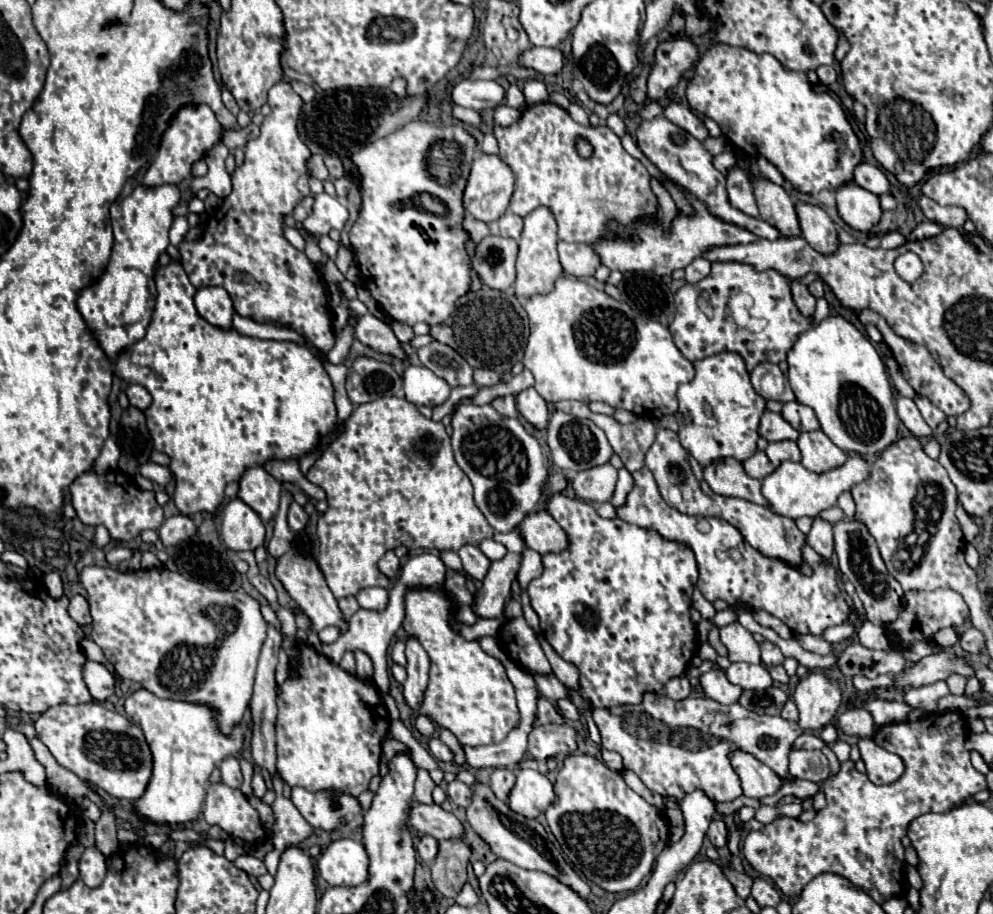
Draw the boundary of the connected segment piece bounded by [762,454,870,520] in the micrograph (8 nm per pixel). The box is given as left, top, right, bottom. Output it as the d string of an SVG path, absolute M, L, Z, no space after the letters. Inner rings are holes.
M852 454L844 466L834 468L826 474L814 474L806 470L800 462L782 462L772 474L768 474L762 480L762 494L768 500L770 510L778 516L786 516L792 520L800 516L814 518L822 510L834 506L842 492L848 492L854 484L864 482L868 474L870 474L870 464L866 464L866 460L860 454Z

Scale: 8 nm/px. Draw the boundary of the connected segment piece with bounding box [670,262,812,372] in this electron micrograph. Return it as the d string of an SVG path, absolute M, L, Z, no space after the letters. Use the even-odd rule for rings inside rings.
M714 262L710 276L696 284L686 284L674 294L674 304L676 304L676 316L670 322L670 334L674 338L674 344L678 350L692 362L702 360L706 356L718 354L722 350L736 352L742 356L748 372L756 368L762 362L782 362L786 360L788 350L796 342L796 336L800 332L810 328L812 318L804 318L790 294L790 282L778 274L776 270L768 272L756 272L748 264L734 264L734 262ZM700 292L706 292L710 298L710 304L714 308L714 316L708 318L698 306L696 306L696 296ZM736 294L750 294L754 298L754 306L750 308L750 314L764 320L766 326L760 332L752 332L746 328L736 326L730 316L728 316L728 302Z

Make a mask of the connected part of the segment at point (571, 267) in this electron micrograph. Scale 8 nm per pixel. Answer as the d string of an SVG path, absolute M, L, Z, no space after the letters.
M558 242L558 254L564 272L576 278L594 276L596 268L600 266L600 258L596 256L596 250L590 244Z

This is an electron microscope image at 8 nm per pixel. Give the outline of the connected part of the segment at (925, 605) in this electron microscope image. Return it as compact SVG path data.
M932 590L932 592L908 592L906 594L906 606L900 612L898 620L890 624L890 636L896 644L906 646L914 640L926 640L932 638L934 632L938 632L944 626L960 628L964 620L968 618L968 606L964 598L954 590Z

